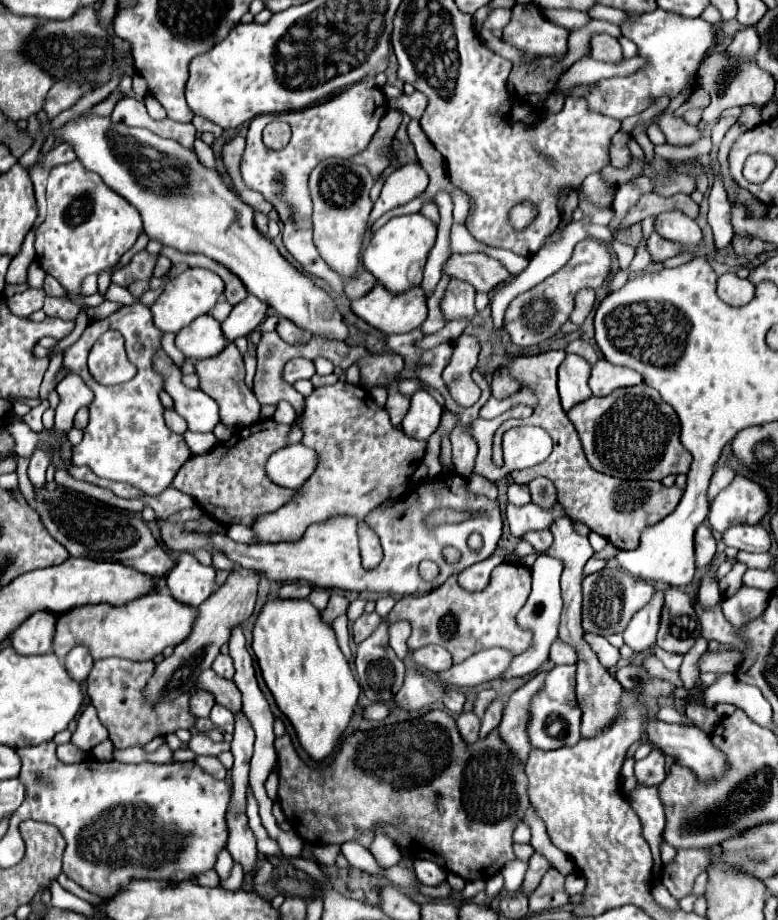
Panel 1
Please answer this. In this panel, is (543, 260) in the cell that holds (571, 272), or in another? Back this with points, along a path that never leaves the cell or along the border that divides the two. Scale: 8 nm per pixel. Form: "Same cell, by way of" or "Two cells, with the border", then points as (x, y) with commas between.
Two cells, with the border (535, 287), (538, 283), (545, 281), (550, 275), (554, 275), (556, 271), (559, 271), (566, 265), (572, 258), (574, 247), (577, 245)

